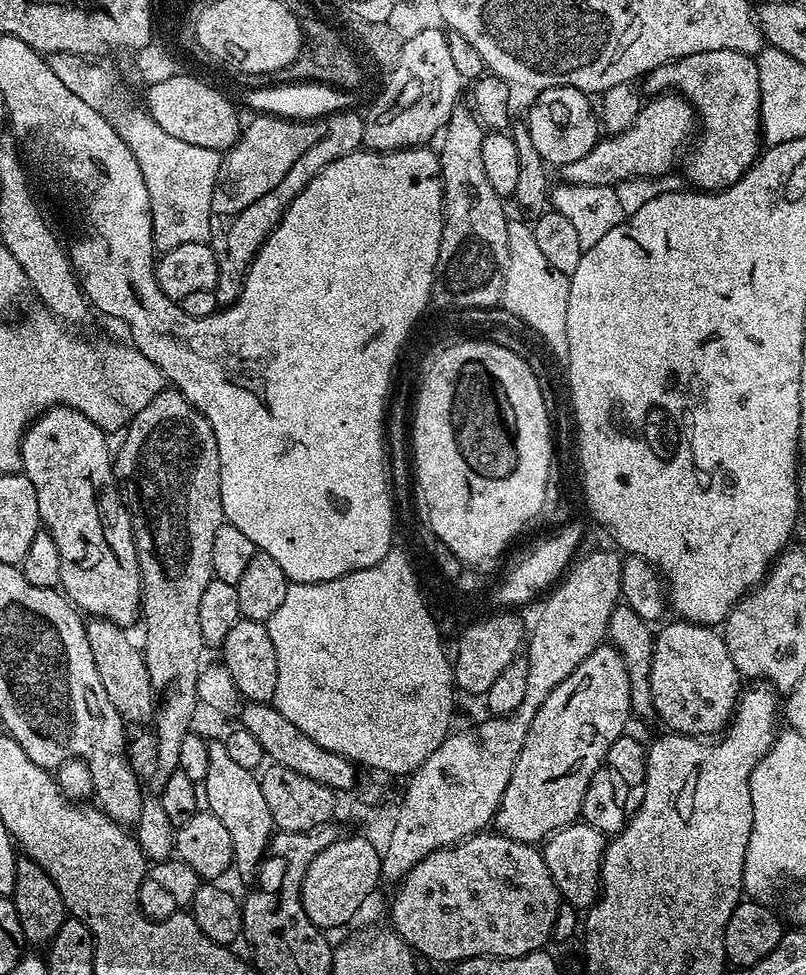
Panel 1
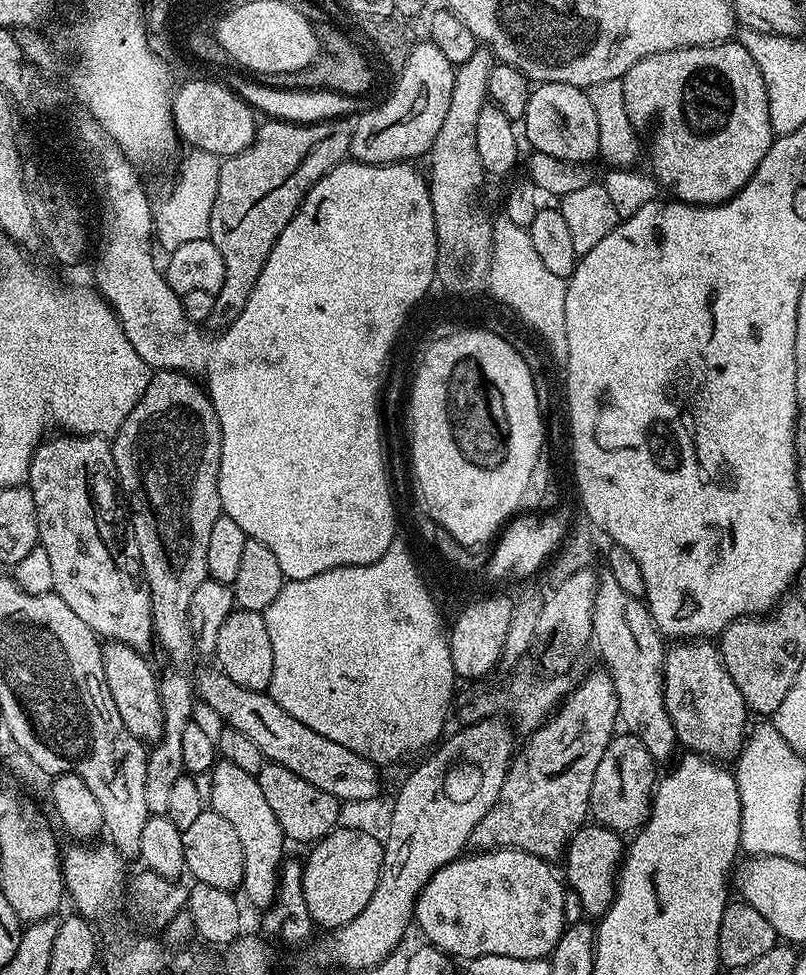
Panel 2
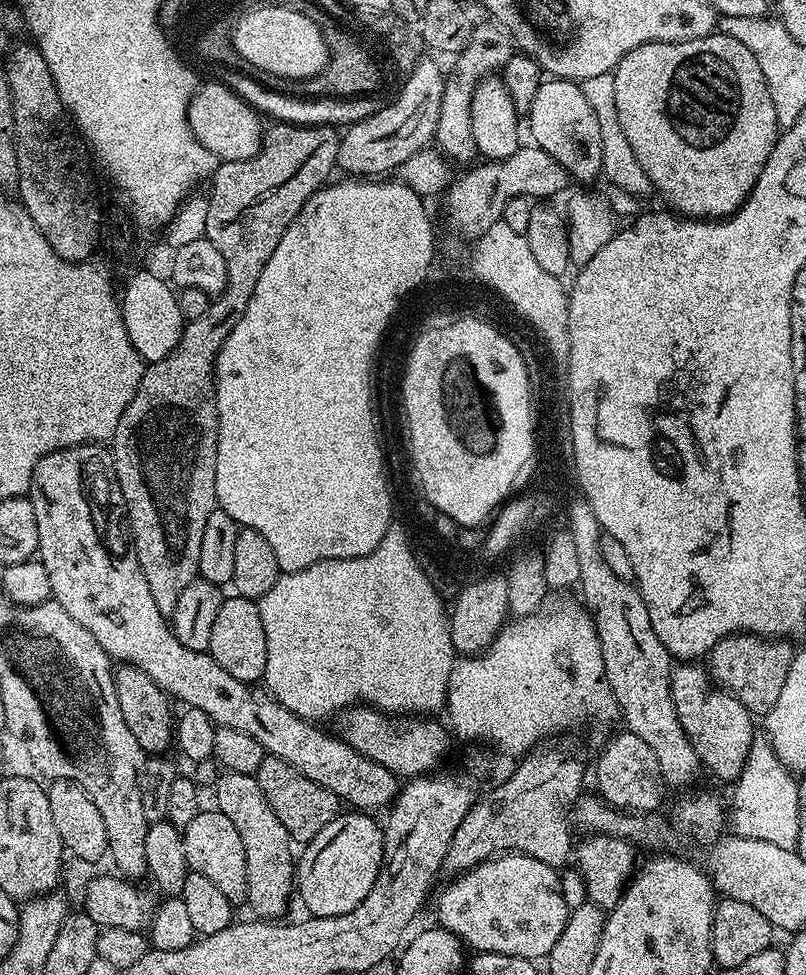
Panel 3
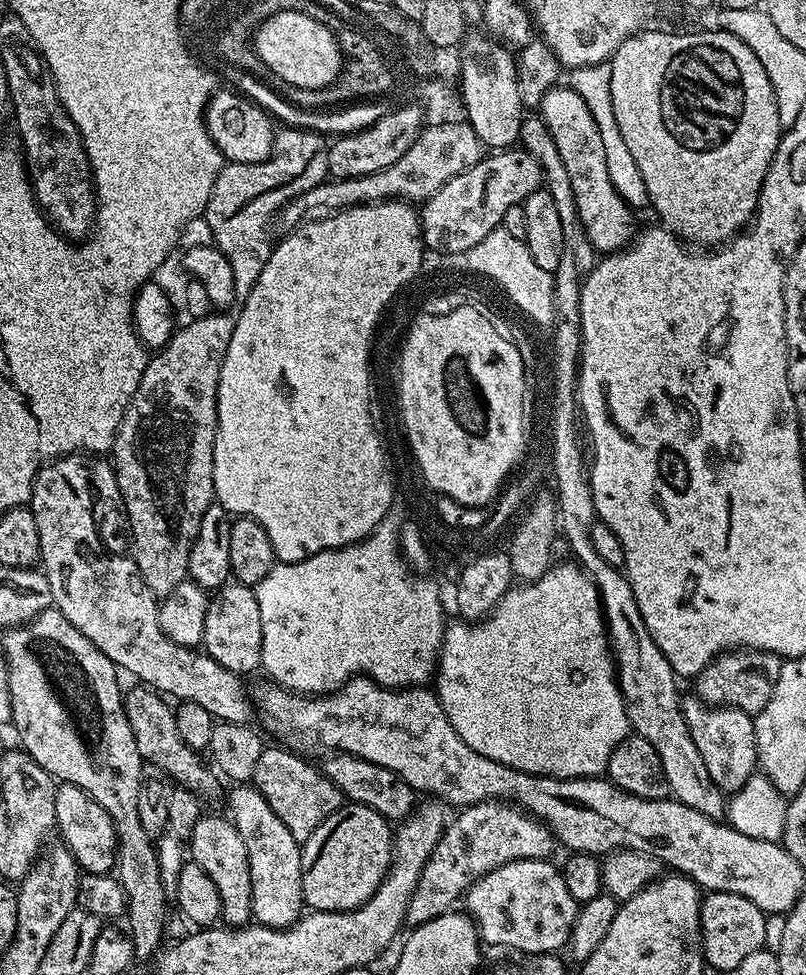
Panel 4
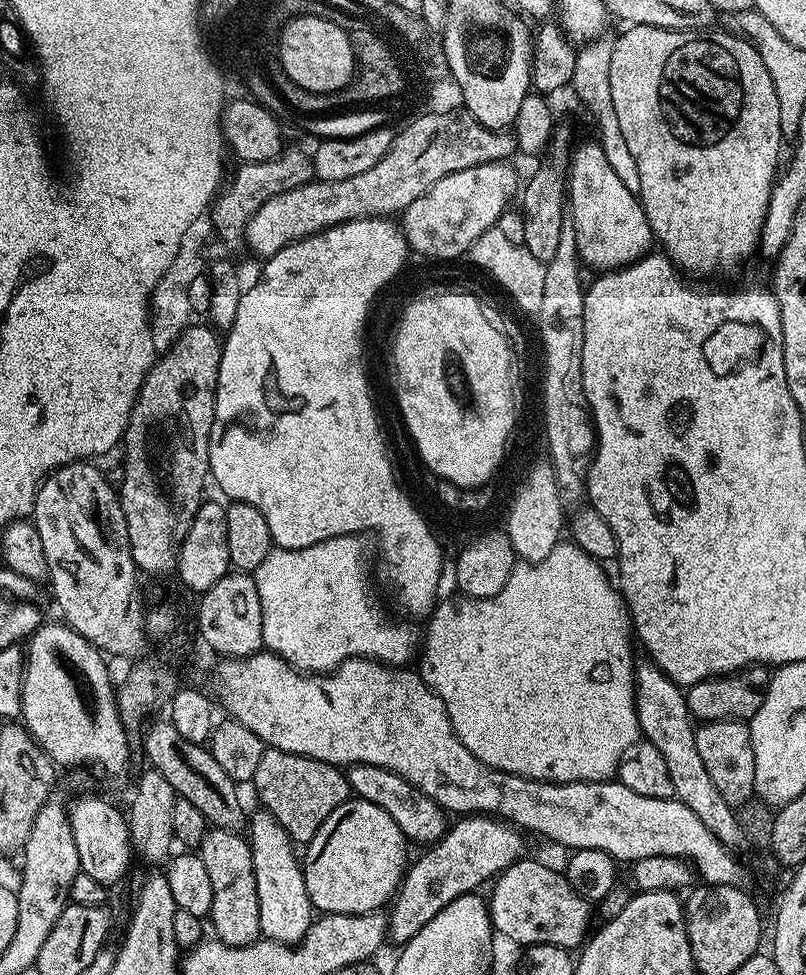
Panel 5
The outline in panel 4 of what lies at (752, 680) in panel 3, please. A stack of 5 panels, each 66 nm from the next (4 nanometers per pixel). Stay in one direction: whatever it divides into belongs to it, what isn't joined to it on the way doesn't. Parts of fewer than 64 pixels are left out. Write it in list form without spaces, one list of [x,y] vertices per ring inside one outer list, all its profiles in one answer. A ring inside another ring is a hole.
[[[733,650],[723,652],[708,663],[694,678],[694,695],[712,708],[737,708],[749,714],[755,714],[770,702],[772,685],[780,673],[781,657],[772,652],[755,650]]]

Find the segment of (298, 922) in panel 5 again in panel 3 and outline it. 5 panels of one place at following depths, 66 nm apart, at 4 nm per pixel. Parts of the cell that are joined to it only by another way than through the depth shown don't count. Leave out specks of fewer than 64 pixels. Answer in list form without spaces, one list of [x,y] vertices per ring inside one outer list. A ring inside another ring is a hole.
[[[221,771],[216,780],[215,807],[238,830],[242,838],[242,850],[246,854],[246,890],[248,891],[247,907],[252,907],[253,917],[276,922],[294,900],[294,881],[296,864],[293,841],[288,838],[286,826],[278,822],[278,814],[270,810],[270,802],[266,802],[266,794],[262,794],[262,786],[258,786],[255,776]]]

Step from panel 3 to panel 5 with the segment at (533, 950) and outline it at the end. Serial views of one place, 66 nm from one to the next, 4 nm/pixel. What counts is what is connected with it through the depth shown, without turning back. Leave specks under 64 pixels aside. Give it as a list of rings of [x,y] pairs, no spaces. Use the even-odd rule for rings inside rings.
[[[521,858],[495,877],[492,897],[487,897],[492,927],[516,944],[553,944],[576,950],[589,939],[594,908],[576,893],[563,871],[547,868],[536,860]]]

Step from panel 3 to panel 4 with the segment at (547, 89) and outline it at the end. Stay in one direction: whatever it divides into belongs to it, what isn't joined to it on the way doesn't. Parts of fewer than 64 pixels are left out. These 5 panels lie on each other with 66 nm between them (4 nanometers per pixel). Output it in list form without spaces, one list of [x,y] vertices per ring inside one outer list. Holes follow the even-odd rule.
[[[557,86],[542,98],[538,116],[549,128],[554,145],[557,146],[558,154],[570,176],[583,239],[600,254],[611,254],[629,247],[638,231],[636,216],[632,213],[634,208],[619,196],[610,180],[610,172],[606,170],[605,147],[602,146],[598,125],[586,102],[571,87]]]

